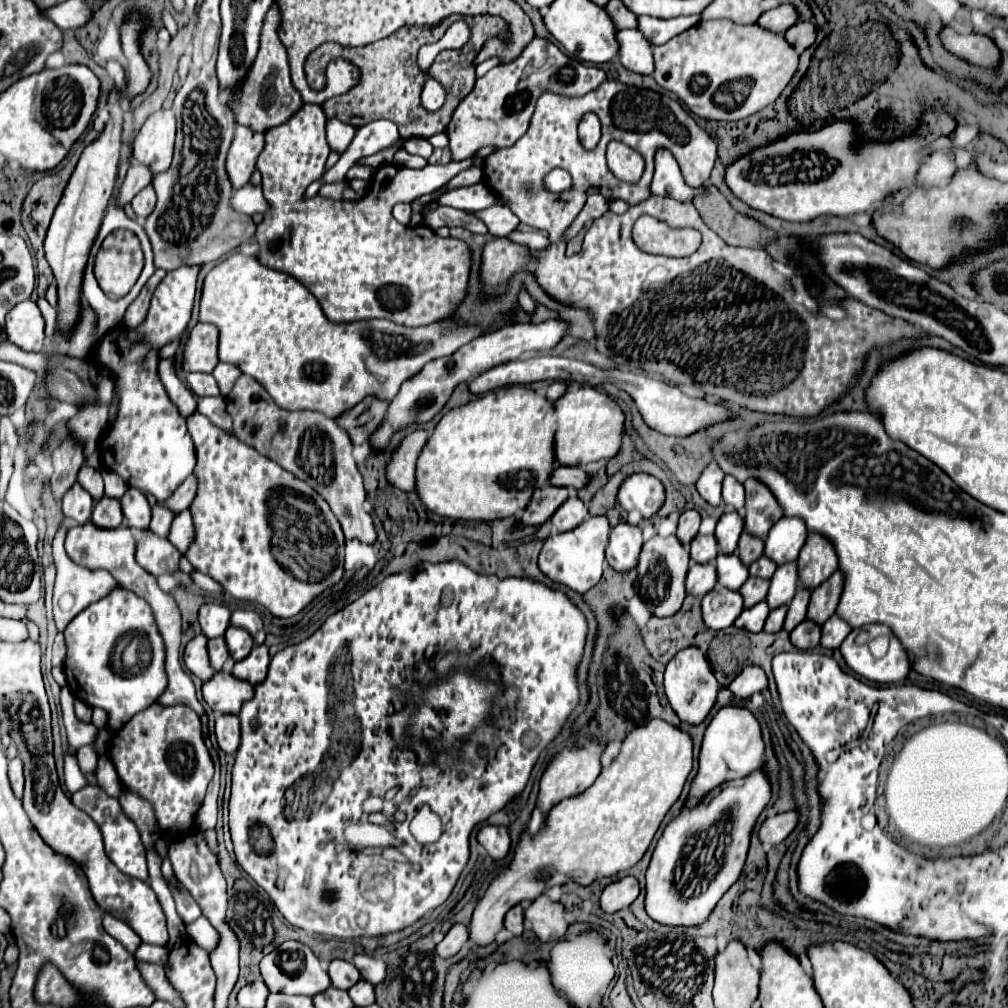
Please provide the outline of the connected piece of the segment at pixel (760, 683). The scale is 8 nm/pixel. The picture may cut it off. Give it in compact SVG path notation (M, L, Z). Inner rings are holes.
M745 666L729 684L729 690L741 700L747 700L753 692L759 692L763 688L767 688L767 674L761 666Z

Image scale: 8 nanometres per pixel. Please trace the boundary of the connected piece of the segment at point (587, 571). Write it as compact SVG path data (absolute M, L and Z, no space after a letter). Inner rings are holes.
M589 516L575 530L549 536L539 554L539 570L549 580L563 584L579 594L585 594L589 588L593 588L601 580L609 530L611 528L609 528L609 522L605 516Z

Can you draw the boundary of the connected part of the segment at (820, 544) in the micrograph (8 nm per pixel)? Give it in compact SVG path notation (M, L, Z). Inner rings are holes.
M809 532L797 562L799 562L799 578L809 590L825 582L839 566L833 544L825 536L815 532Z

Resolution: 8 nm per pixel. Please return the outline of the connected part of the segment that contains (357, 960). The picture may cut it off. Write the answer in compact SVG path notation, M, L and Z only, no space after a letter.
M355 954L353 956L353 964L359 970L361 978L365 978L371 984L383 982L385 978L385 962L379 958L373 958L369 954Z

